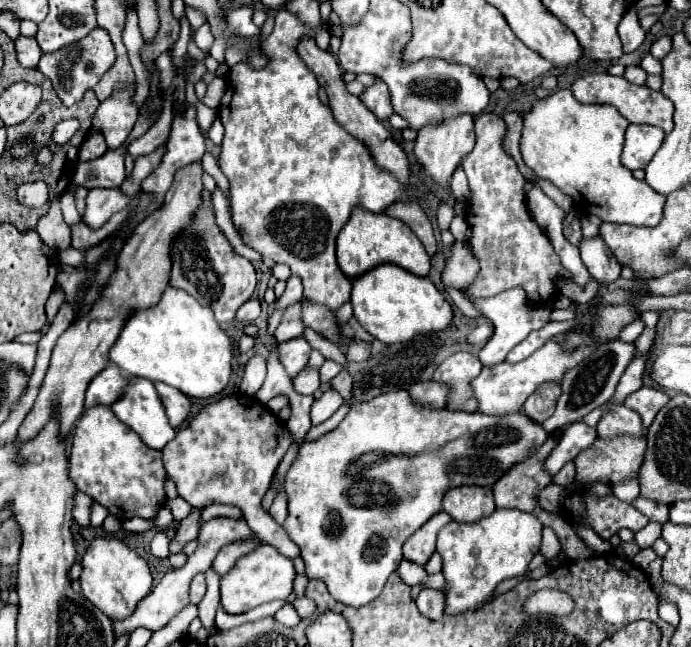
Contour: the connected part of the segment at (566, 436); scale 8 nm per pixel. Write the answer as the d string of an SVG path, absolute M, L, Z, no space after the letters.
M584 421L570 423L564 429L564 433L562 433L558 445L554 447L554 451L550 453L550 457L546 459L546 471L550 475L558 473L568 461L574 461L576 455L590 447L596 437L596 429L586 425Z

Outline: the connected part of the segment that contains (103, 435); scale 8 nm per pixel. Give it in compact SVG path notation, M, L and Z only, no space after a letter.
M106 405L88 407L76 423L70 451L70 477L82 493L104 505L118 519L152 519L166 505L162 453L146 447Z

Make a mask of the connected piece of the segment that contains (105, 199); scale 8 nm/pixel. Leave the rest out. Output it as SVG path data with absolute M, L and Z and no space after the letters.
M90 189L82 221L90 229L100 229L114 213L124 209L128 203L130 197L126 197L120 189Z

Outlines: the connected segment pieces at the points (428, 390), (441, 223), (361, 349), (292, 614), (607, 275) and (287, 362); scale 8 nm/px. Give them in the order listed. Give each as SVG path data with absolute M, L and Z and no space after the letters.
M434 381L416 383L408 391L412 399L416 399L418 403L430 403L432 407L438 407L438 409L444 409L444 403L448 397L448 387L446 385L442 387L440 383L434 383Z
M442 201L440 209L438 209L438 227L440 227L440 229L448 229L452 217L454 217L452 205L448 205L448 201Z
M356 339L356 343L350 345L348 351L346 351L346 361L348 361L348 363L360 363L360 361L366 361L366 359L370 357L370 347L372 347L370 343Z
M286 603L280 611L276 611L274 619L276 619L278 623L282 623L282 625L296 625L296 623L300 621L300 617L298 617L296 609L294 609L290 603Z
M582 237L578 249L592 279L606 285L620 277L620 263L616 263L616 257L612 255L612 251L608 251L608 245L600 237L596 239Z
M304 337L290 339L278 347L278 359L284 365L288 377L294 379L306 367L310 351L312 351L312 347L308 345L308 341Z

